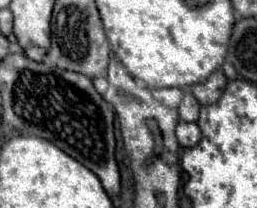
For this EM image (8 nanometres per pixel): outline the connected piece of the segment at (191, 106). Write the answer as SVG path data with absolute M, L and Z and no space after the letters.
M187 93L185 99L183 99L183 103L179 105L179 117L181 117L181 121L197 121L199 119L199 109L201 109L199 101L195 101L195 97L191 93Z

